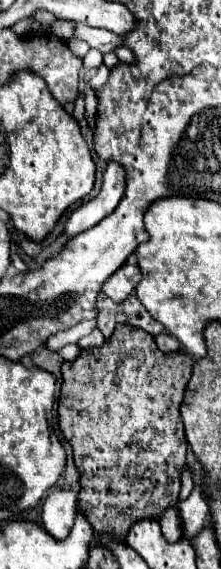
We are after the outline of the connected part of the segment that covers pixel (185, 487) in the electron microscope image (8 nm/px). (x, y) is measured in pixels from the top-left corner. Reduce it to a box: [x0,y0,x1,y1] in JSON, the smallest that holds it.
[179,464,194,501]

